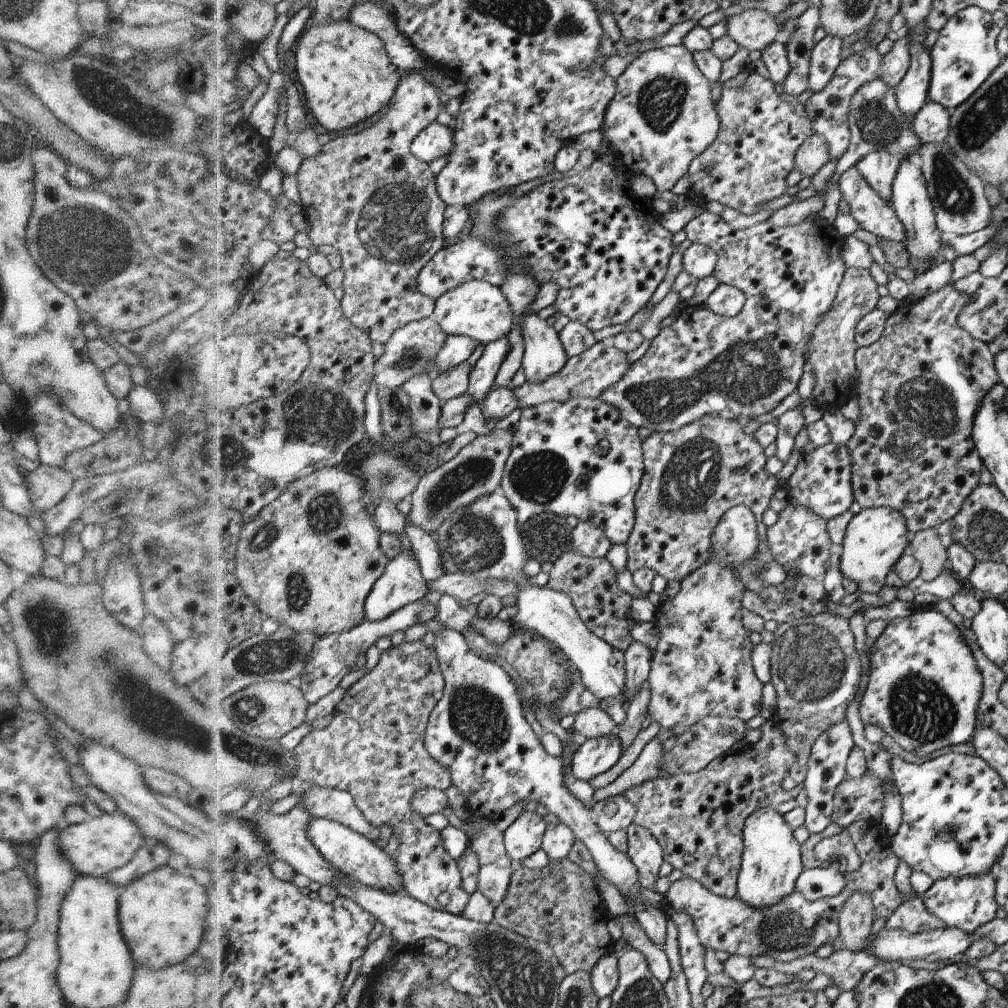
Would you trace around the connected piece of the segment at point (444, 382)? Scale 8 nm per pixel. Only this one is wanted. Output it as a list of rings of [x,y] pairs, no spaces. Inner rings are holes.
[[[466,360],[461,362],[460,366],[449,370],[447,373],[435,376],[434,390],[444,405],[447,401],[462,396],[462,394],[467,392],[468,385],[470,384],[469,374],[471,370],[472,366]]]

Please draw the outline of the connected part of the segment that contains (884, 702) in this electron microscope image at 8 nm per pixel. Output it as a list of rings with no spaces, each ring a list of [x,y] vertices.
[[[934,606],[916,610],[904,618],[890,620],[877,640],[869,647],[869,662],[869,681],[862,700],[860,700],[860,719],[865,726],[880,726],[885,734],[892,736],[895,742],[904,750],[912,752],[917,756],[928,756],[928,754],[936,752],[939,748],[956,746],[956,744],[968,742],[973,737],[975,734],[978,705],[980,704],[980,698],[982,698],[982,690],[984,690],[982,674],[978,670],[976,660],[974,660],[974,656],[972,656],[972,652],[968,648],[967,640],[963,637],[961,629]]]

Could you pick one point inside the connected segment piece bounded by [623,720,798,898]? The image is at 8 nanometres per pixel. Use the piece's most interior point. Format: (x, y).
(698, 818)

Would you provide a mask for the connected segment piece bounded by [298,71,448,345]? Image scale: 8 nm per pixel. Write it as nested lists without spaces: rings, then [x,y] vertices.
[[[412,71],[410,76],[402,80],[394,100],[392,100],[390,110],[380,118],[375,124],[368,129],[356,134],[344,134],[335,140],[331,140],[324,145],[322,152],[318,156],[306,158],[298,172],[301,195],[303,198],[302,208],[311,223],[311,232],[309,236],[316,248],[324,244],[331,244],[341,252],[343,257],[343,270],[345,271],[345,279],[343,288],[345,296],[343,298],[344,310],[346,316],[353,320],[360,328],[363,328],[370,334],[375,343],[388,344],[392,340],[392,336],[396,334],[399,328],[408,326],[411,322],[433,317],[437,308],[437,300],[424,294],[419,287],[419,278],[427,264],[430,264],[440,250],[447,247],[445,235],[446,210],[448,204],[440,194],[438,174],[432,170],[432,166],[424,160],[420,160],[413,152],[412,145],[416,142],[416,138],[438,120],[438,116],[444,109],[444,104],[440,100],[441,90],[433,83],[432,79],[425,73]]]

